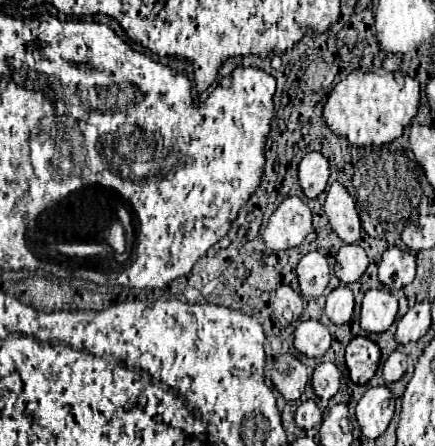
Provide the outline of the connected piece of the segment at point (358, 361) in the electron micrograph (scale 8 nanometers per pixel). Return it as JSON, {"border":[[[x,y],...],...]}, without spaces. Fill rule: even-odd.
{"border":[[[355,337],[347,345],[345,361],[349,369],[349,377],[357,385],[365,385],[377,371],[381,359],[381,349],[367,337]]]}

